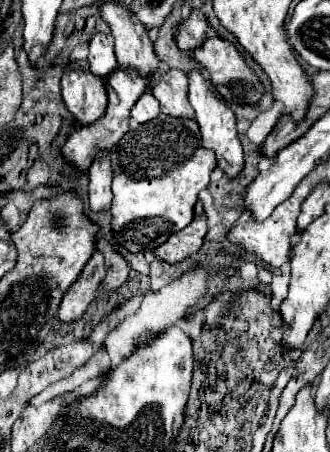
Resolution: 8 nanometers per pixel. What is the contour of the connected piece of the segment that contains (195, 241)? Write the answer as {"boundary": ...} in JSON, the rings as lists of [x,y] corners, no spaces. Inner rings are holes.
{"boundary":[[[197,202],[193,222],[187,228],[175,232],[165,244],[155,248],[153,252],[159,260],[165,260],[169,264],[179,264],[191,254],[199,252],[199,248],[203,246],[205,234],[207,234],[207,218],[205,218],[201,202]]]}

